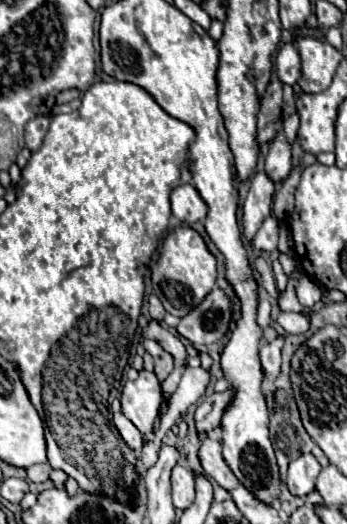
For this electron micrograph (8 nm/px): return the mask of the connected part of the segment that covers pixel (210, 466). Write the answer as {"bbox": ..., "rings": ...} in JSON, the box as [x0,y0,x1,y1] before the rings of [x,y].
{"bbox":[200,438,240,490],"rings":[[[204,438],[202,448],[200,448],[200,462],[202,462],[204,474],[214,478],[222,488],[234,490],[234,486],[240,486],[238,478],[234,476],[234,472],[230,470],[230,466],[226,466],[226,460],[222,458],[222,444],[220,442]]]}

